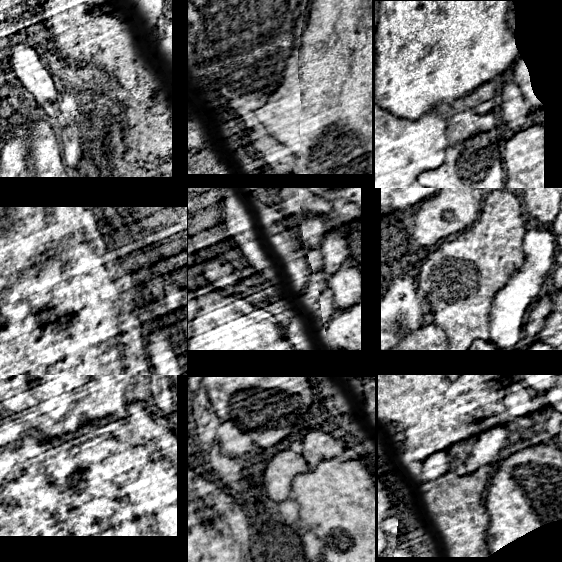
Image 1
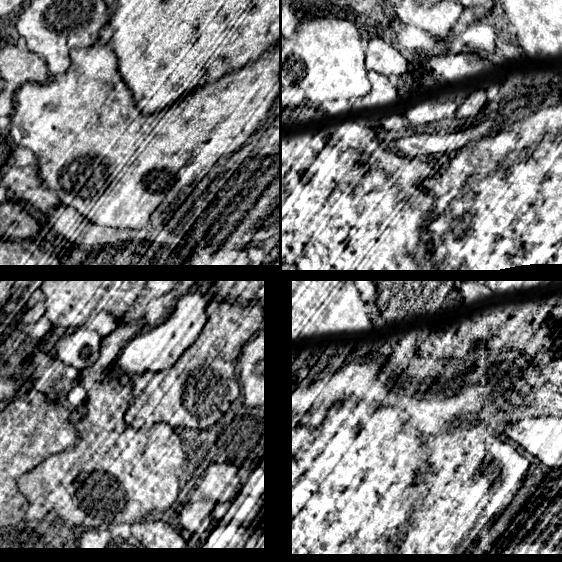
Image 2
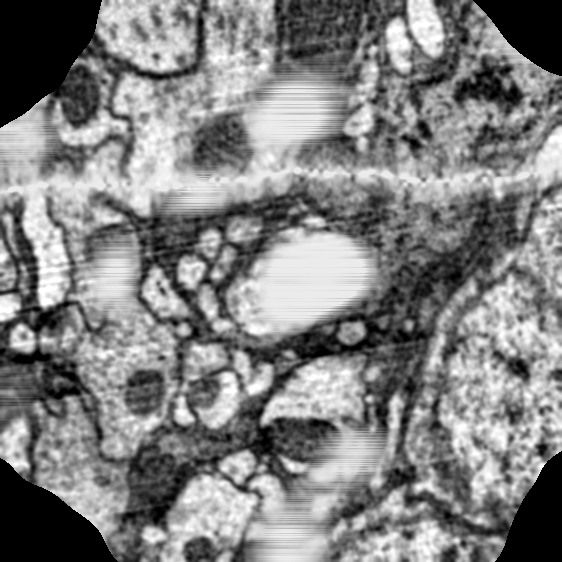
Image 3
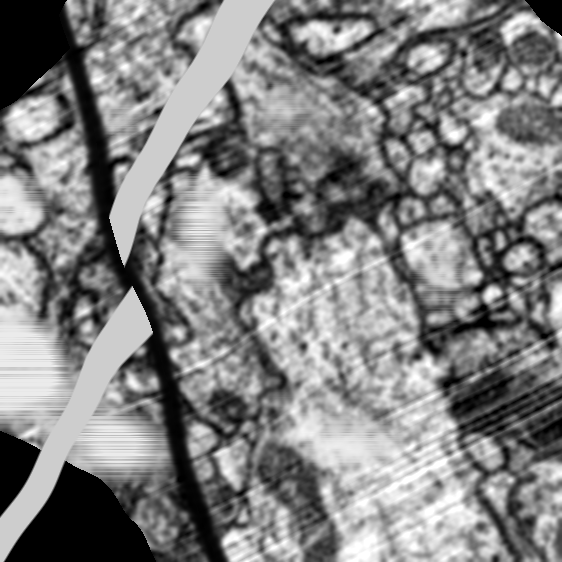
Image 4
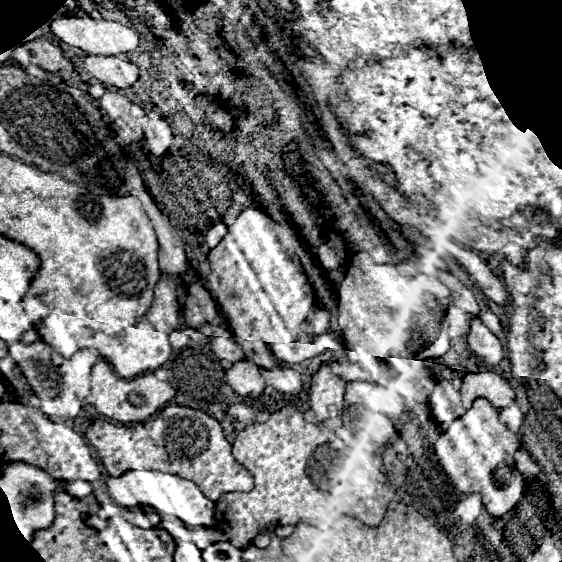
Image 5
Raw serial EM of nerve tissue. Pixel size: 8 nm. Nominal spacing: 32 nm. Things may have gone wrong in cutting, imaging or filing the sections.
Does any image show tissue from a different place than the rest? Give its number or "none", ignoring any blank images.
4

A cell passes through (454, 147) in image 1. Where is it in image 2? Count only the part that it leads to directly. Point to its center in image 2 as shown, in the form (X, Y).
(53, 25)

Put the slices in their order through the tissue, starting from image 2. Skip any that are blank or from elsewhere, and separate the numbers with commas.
2, 5, 3, 1

